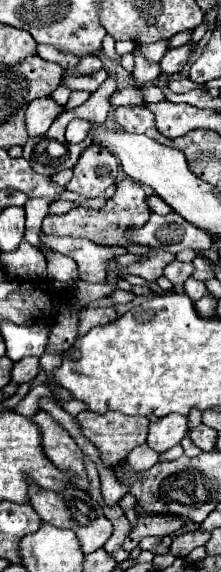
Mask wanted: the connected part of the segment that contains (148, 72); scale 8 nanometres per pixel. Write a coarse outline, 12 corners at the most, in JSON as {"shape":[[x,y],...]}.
{"shape":[[132,50],[136,82],[148,84],[160,76],[160,66]]}

